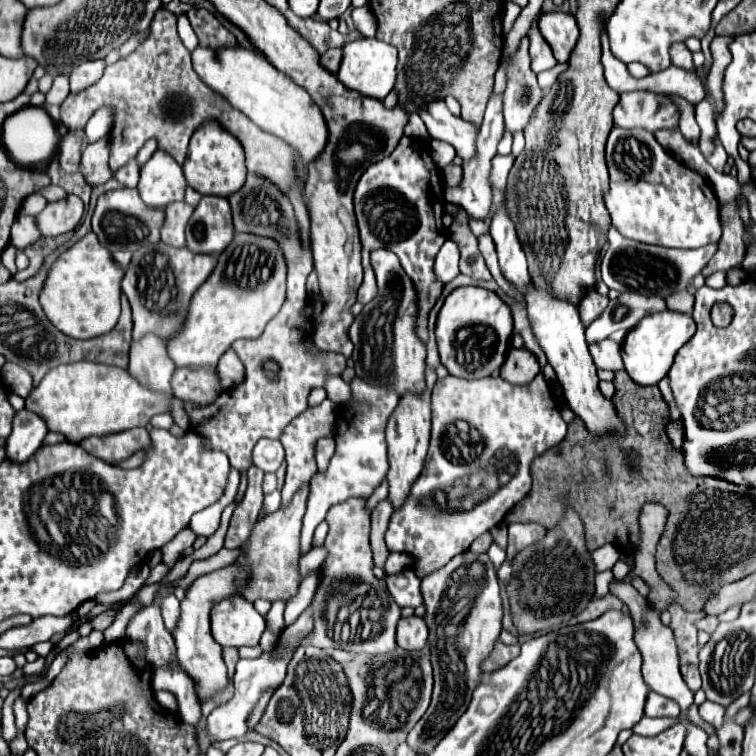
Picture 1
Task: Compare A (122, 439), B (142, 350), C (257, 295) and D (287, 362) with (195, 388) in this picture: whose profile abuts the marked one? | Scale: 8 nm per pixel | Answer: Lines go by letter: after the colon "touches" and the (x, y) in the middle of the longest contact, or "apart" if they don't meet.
A: apart
B: touches (171, 378)
C: touches (196, 367)
D: touches (199, 405)

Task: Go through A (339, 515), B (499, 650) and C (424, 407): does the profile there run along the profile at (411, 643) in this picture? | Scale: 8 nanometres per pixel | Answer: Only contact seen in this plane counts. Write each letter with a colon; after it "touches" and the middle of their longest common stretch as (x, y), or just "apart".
A: touches (395, 632)
B: apart
C: apart

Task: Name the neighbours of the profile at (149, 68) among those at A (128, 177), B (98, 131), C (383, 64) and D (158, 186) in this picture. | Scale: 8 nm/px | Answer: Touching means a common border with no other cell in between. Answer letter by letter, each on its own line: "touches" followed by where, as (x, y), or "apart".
A: touches (125, 164)
B: touches (98, 109)
C: apart
D: touches (170, 156)

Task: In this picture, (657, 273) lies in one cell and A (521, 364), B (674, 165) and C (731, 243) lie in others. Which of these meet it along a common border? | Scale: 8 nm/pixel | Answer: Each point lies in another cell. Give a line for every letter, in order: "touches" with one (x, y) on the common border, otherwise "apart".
A: apart
B: touches (655, 244)
C: touches (710, 259)

